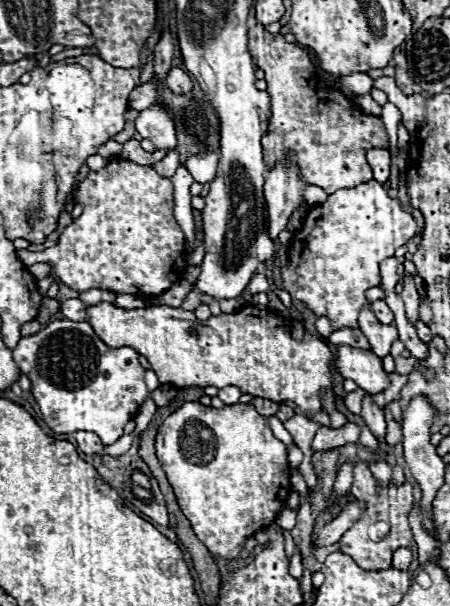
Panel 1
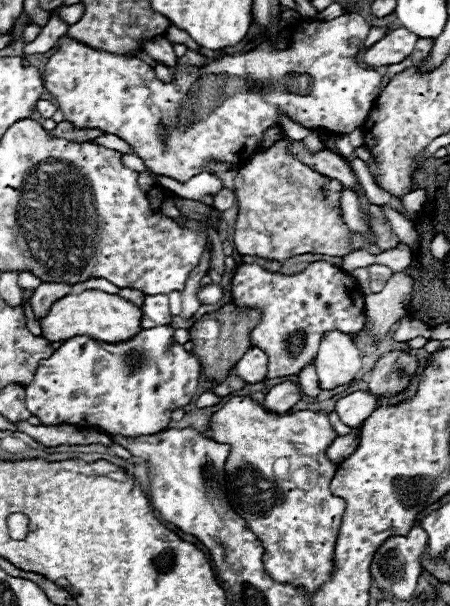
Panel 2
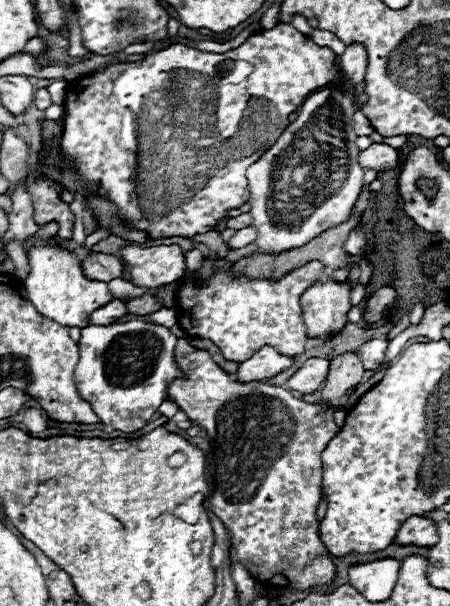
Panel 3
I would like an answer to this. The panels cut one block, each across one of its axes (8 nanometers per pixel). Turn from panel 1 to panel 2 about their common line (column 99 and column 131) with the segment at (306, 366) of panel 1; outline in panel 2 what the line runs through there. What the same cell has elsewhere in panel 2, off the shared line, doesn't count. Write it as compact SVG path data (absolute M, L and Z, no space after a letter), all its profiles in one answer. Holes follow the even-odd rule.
M86 290L80 294L62 296L54 302L44 318L40 318L42 336L50 342L72 338L74 334L86 334L88 338L98 338L102 342L122 342L140 332L142 310L118 294L106 294L102 290Z

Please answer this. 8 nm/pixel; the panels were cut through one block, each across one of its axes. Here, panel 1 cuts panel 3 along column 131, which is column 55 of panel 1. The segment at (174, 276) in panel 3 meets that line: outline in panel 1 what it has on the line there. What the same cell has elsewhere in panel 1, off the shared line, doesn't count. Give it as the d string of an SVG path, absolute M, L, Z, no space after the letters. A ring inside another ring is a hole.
M112 158L100 170L90 170L88 176L76 186L76 202L82 204L82 214L62 232L54 248L44 252L18 250L18 260L24 266L34 262L46 262L52 266L52 274L78 292L90 288L102 288L116 294L164 294L176 280L182 278L186 268L184 260L184 232L174 218L174 198L170 178L160 176L152 166L138 166L126 158Z

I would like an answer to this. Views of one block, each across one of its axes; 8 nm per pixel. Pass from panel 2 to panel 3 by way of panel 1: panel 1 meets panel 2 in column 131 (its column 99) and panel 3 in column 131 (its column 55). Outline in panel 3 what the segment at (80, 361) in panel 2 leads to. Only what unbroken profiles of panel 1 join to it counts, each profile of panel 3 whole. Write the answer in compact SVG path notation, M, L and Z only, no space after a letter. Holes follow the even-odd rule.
M144 320L86 326L80 332L80 360L74 370L74 384L80 396L92 404L98 418L110 428L122 432L140 430L166 400L170 382L182 376L174 362L176 336L170 328Z

